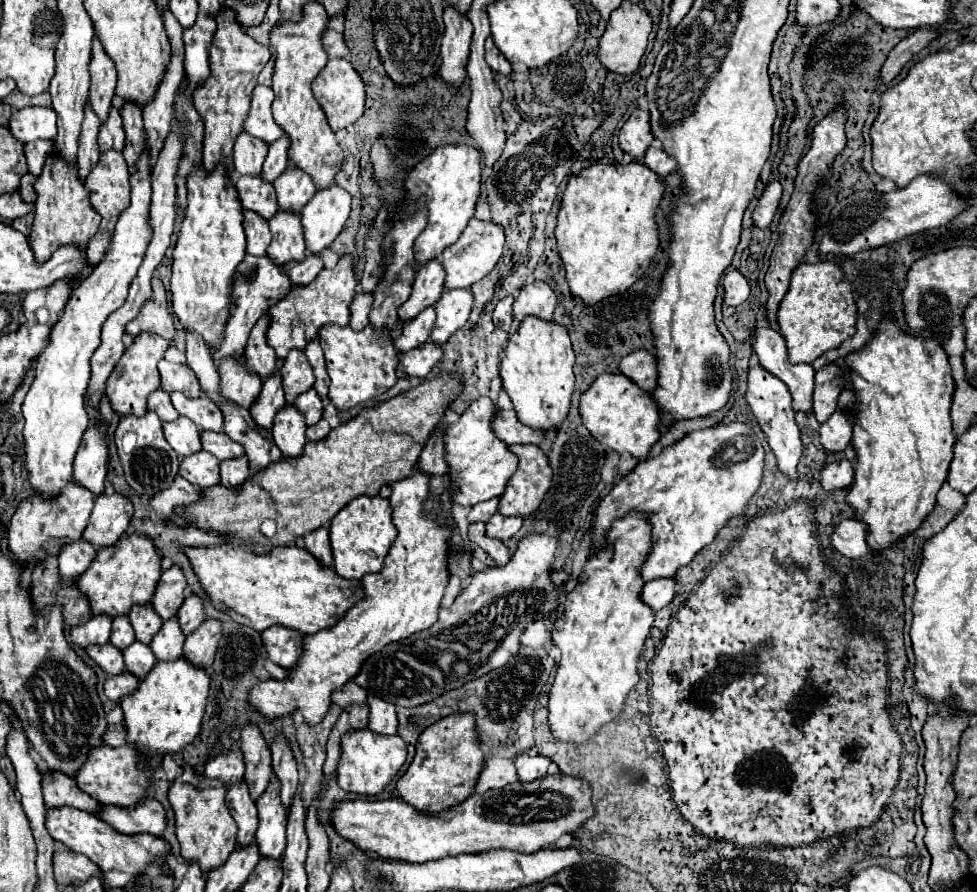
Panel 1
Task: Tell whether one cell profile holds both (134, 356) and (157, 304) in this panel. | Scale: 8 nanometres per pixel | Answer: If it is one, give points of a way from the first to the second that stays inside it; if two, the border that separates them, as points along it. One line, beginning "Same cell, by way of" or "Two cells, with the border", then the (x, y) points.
Two cells, with the border (134, 339), (137, 336), (139, 336), (141, 332), (151, 331), (157, 333), (159, 336), (162, 336), (166, 341), (169, 341), (171, 343)

